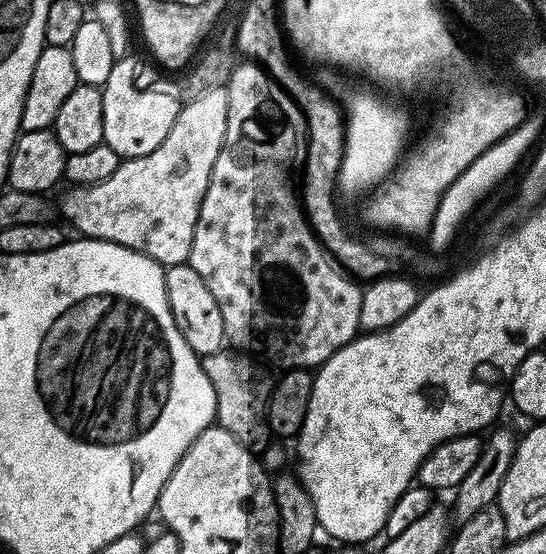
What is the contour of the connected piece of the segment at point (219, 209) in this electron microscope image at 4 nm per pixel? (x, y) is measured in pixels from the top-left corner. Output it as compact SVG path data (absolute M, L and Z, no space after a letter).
M238 62L224 85L228 94L224 146L220 146L204 202L200 202L188 262L192 270L204 278L208 290L212 290L212 298L216 298L216 306L220 306L226 344L231 349L261 358L267 365L275 364L278 370L314 370L359 335L362 288L359 281L351 278L337 258L318 241L295 189L294 192L290 189L290 163L294 160L296 145L286 140L288 126L276 134L276 142L256 142L244 136L250 134L248 126L244 126L250 116L246 110L270 106L286 93L277 84L270 94L266 94L268 84L272 83L268 82L268 77L269 72L261 64Z

